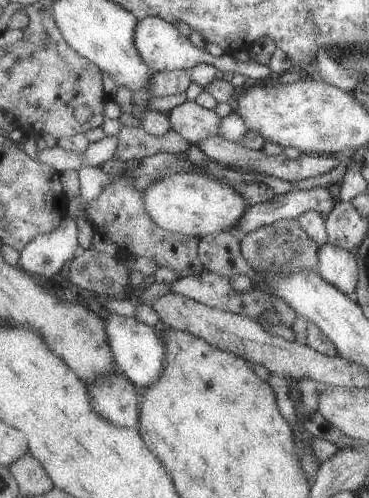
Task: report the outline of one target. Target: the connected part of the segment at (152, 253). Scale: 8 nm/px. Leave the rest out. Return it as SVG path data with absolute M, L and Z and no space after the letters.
M117 178L109 184L99 198L89 202L89 218L98 233L115 242L121 250L133 256L144 256L154 260L157 267L173 268L181 277L201 276L206 266L199 257L202 238L182 235L159 226L145 208L142 190L137 190L134 178Z

